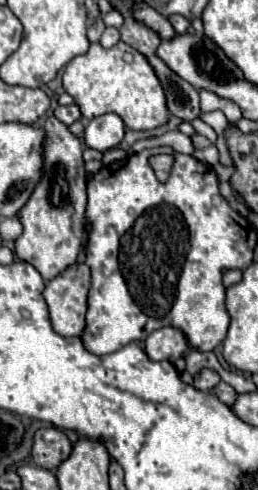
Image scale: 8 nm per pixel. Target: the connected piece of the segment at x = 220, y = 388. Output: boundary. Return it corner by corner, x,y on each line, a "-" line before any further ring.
219,382
219,384
217,384
217,388
215,388
215,396
217,396
221,402
229,404
229,406
233,406
235,400
237,400
237,392
235,392
229,384
225,384
225,382

